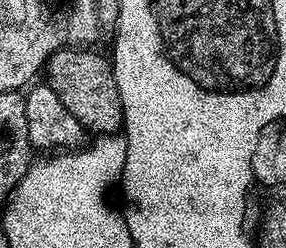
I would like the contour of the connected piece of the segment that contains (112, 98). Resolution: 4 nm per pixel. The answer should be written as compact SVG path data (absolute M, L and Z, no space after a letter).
M58 48L50 55L45 66L45 82L63 107L88 132L116 134L124 124L122 99L110 58L90 48Z

